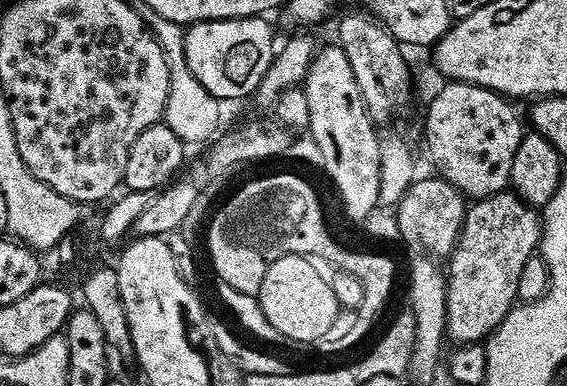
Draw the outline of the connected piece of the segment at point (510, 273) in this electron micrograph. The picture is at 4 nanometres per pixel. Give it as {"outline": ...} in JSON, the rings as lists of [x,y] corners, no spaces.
{"outline":[[[504,193],[501,195],[494,195],[488,199],[480,199],[467,212],[467,219],[463,223],[463,231],[459,234],[459,244],[455,247],[455,254],[450,256],[449,264],[451,263],[451,271],[449,267],[449,274],[446,276],[447,280],[447,314],[445,316],[446,326],[449,328],[449,339],[455,345],[479,345],[488,337],[498,331],[502,323],[511,316],[512,311],[517,306],[519,299],[519,282],[521,281],[521,273],[525,273],[526,262],[530,259],[536,258],[537,252],[540,250],[543,242],[543,219],[540,212],[536,208],[527,206],[518,195],[514,193]]]}

